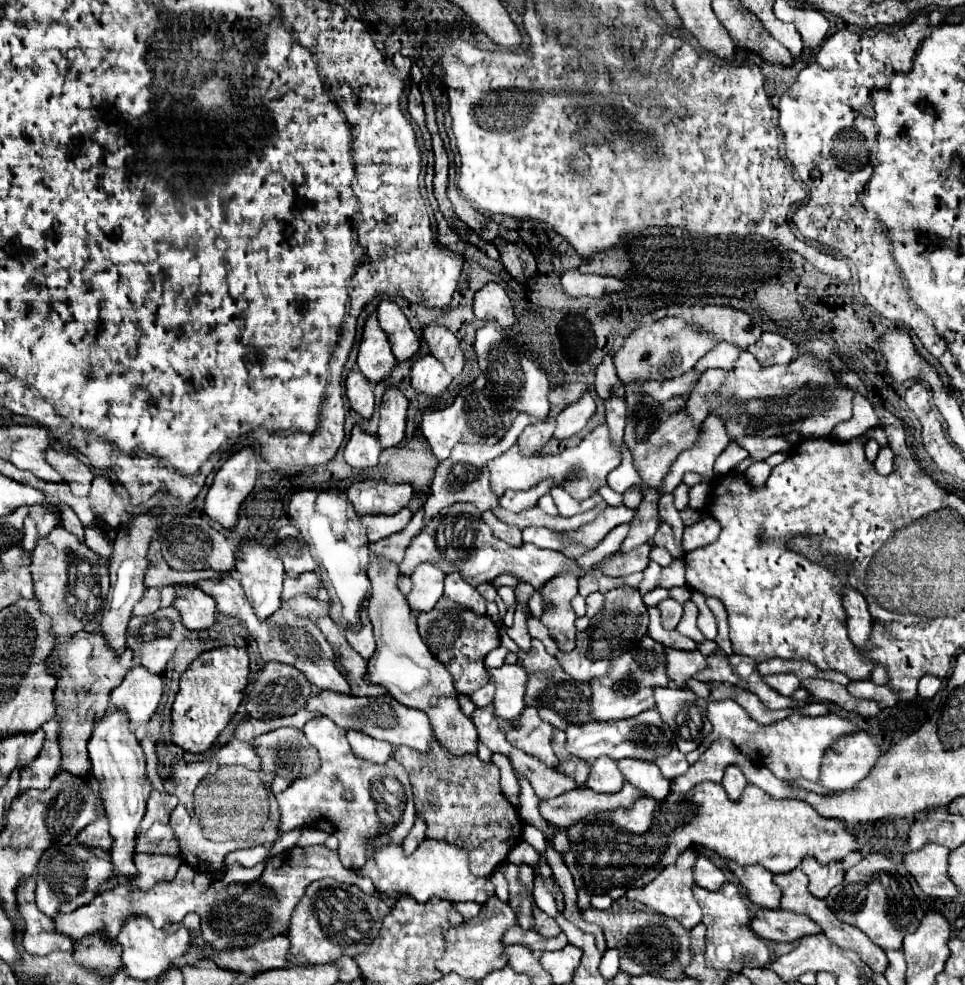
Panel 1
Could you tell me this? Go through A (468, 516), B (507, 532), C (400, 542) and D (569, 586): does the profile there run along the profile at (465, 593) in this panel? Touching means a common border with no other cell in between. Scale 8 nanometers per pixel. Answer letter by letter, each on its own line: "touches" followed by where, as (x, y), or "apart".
A: touches (461, 577)
B: apart
C: apart
D: apart

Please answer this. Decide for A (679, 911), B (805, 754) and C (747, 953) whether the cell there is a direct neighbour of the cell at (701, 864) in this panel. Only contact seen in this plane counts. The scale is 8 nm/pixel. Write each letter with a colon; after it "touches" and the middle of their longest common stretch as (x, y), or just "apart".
A: touches (693, 872)
B: apart
C: touches (710, 889)

